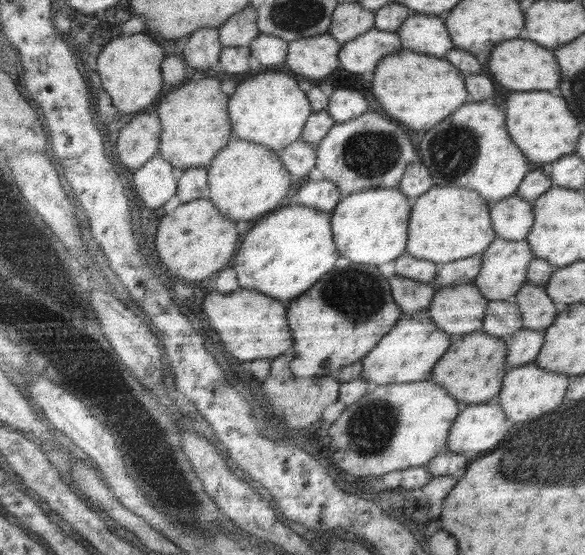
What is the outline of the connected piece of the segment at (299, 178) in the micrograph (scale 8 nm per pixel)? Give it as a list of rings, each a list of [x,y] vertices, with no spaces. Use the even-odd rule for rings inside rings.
[[[299,139],[278,151],[279,157],[291,174],[291,195],[287,195],[287,205],[297,204],[296,193],[310,180],[309,172],[316,164],[316,146]]]

